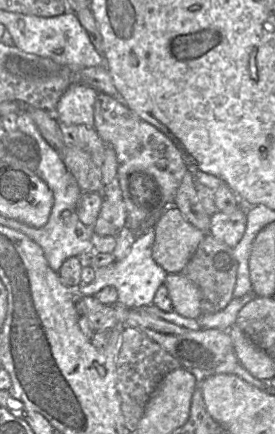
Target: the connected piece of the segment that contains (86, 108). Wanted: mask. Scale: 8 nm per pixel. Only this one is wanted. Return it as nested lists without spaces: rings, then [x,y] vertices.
[[[84,84],[71,85],[60,98],[55,110],[59,123],[94,128],[94,104],[98,91]]]

